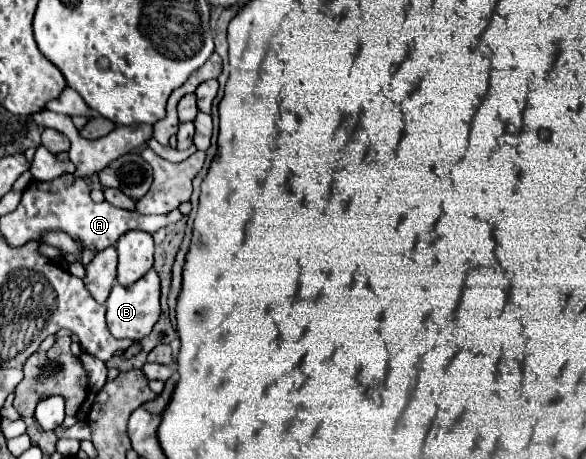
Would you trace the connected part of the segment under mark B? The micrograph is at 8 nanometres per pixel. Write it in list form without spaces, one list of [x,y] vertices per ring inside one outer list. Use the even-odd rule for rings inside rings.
[[[154,269],[130,287],[122,287],[122,285],[112,287],[112,293],[106,301],[106,325],[116,339],[140,341],[152,331],[154,323],[158,321],[158,315],[160,315],[160,279]]]

